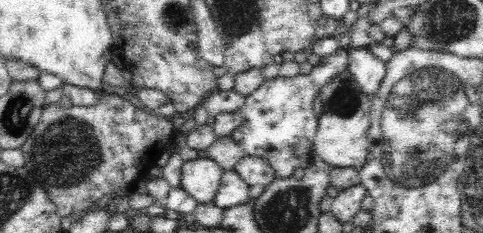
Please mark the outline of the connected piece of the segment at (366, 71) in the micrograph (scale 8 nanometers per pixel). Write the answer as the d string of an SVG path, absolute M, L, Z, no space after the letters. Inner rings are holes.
M369 46L349 47L348 70L359 82L361 90L371 95L386 74L386 63L375 57Z

